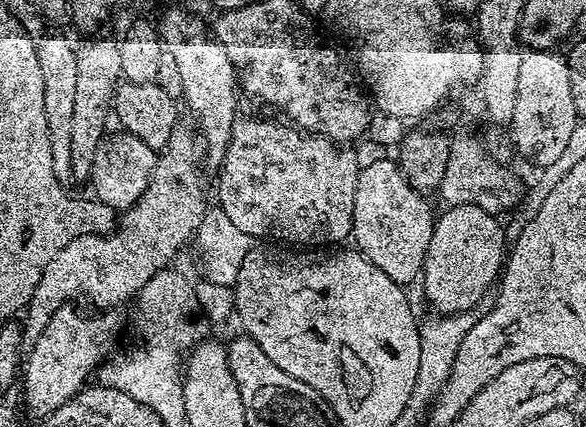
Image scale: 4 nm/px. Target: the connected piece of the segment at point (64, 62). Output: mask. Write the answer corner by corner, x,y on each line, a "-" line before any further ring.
46,33
37,46
39,69
43,69
43,111
47,113
47,133
51,141
51,163
62,185
73,179
71,173
71,133
75,110
75,89
79,74
77,47
65,35

